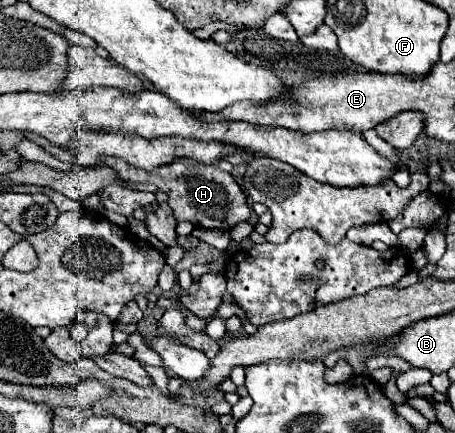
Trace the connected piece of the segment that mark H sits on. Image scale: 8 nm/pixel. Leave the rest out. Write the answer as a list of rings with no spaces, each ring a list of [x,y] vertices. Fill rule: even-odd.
[[[103,156],[101,162],[111,166],[119,174],[121,180],[153,182],[159,190],[163,190],[169,196],[169,206],[173,210],[175,220],[187,220],[193,226],[205,228],[205,230],[207,228],[231,230],[237,222],[249,220],[249,204],[247,204],[243,190],[239,188],[239,184],[233,180],[233,176],[229,172],[223,172],[217,166],[207,166],[207,164],[199,164],[195,160],[177,158],[171,164],[165,164],[161,168],[145,172],[145,170],[131,168],[131,164],[127,164],[125,160],[121,160],[117,156]]]

